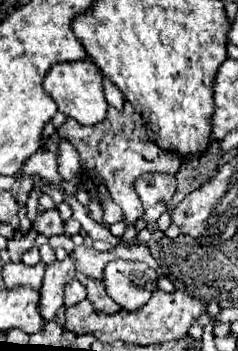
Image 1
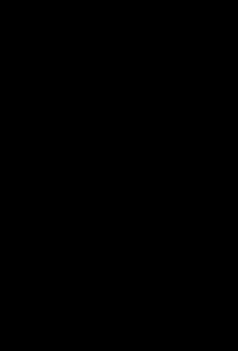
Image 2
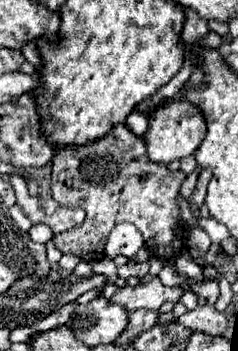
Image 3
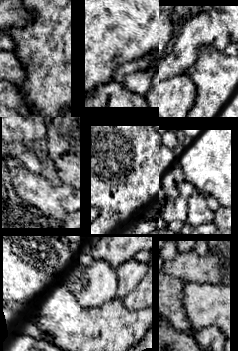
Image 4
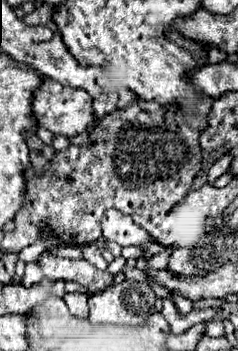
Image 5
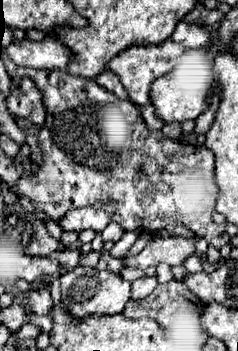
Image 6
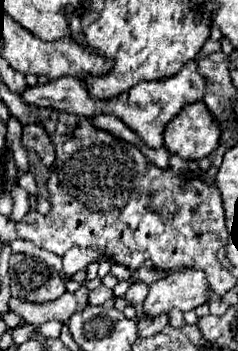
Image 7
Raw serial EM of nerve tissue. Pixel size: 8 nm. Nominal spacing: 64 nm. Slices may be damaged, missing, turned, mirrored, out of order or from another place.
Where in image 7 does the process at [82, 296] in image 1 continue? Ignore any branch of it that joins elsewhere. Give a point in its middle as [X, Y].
[184, 348]

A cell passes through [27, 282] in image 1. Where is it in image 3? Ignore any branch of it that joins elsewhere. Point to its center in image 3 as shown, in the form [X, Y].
[207, 320]

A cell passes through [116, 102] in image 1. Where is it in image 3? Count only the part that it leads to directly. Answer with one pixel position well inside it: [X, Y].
[137, 122]

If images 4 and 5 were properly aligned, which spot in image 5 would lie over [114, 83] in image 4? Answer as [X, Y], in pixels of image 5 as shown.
[130, 103]

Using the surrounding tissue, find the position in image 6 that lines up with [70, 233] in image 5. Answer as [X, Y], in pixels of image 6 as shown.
[155, 220]

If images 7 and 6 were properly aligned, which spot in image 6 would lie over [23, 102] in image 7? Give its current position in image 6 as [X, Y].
[16, 61]

